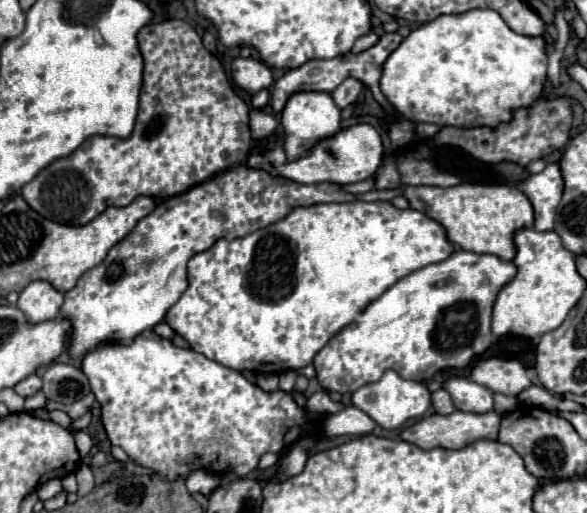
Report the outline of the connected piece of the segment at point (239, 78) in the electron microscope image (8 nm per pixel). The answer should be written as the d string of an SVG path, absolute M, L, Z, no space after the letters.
M237 57L231 63L231 77L239 89L249 91L249 93L267 89L273 83L271 69L263 61L253 59L253 57L247 57L247 59Z

